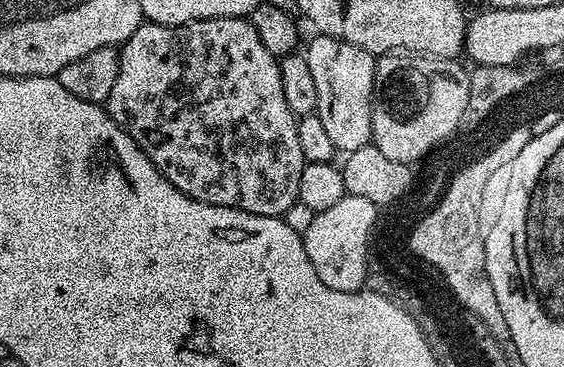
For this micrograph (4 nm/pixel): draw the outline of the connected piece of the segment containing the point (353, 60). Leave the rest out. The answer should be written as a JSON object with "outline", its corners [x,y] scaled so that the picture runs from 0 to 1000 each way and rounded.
{"outline":[[[566,93],[546,120],[541,155],[562,240],[559,308],[566,313],[582,371],[590,379],[596,411],[617,422],[633,403],[652,395],[658,387],[658,264],[665,248],[667,150],[647,142],[647,131],[633,131],[633,120],[619,120],[582,93]]]}

